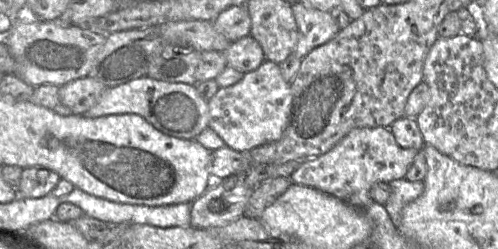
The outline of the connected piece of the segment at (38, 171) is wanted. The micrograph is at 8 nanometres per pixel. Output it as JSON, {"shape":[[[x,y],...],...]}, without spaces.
{"shape":[[[41,167],[25,168],[16,191],[20,198],[41,198],[48,195],[58,184],[60,176]]]}

